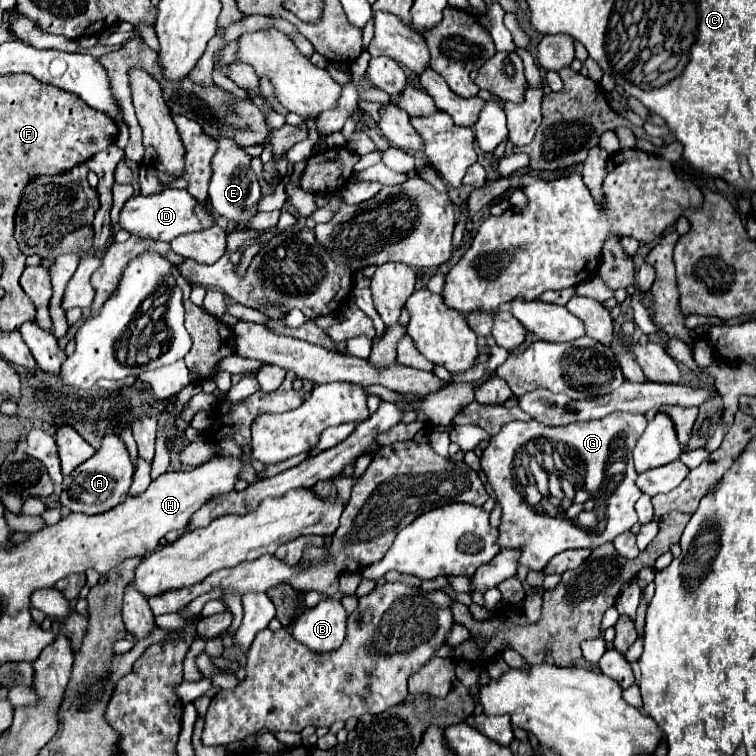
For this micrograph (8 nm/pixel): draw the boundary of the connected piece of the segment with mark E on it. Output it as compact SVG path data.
M216 138L216 142L218 142L218 152L212 158L214 174L210 182L210 204L226 220L234 220L246 226L246 222L256 214L254 210L256 202L262 198L258 178L250 168L250 156L240 146L228 142L228 138Z

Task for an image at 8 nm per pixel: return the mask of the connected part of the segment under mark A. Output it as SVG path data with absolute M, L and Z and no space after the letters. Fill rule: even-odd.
M106 434L98 452L86 462L82 462L68 478L64 478L60 502L70 512L84 512L84 514L106 512L126 498L128 488L132 484L132 474L134 474L134 464L128 456L126 444L120 440L120 436Z

